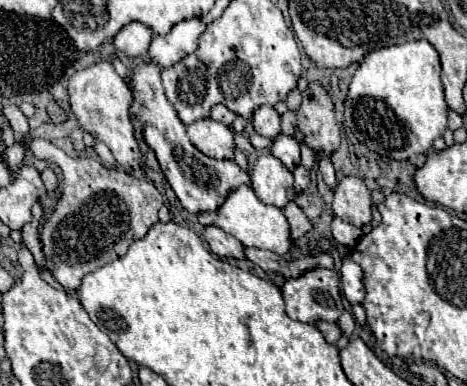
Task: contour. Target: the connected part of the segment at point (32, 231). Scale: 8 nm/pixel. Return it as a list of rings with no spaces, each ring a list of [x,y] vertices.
[[[36,202],[32,206],[32,220],[22,228],[22,242],[24,246],[32,252],[34,260],[40,264],[40,266],[46,266],[44,264],[44,254],[42,254],[42,244],[38,240],[38,224],[40,224],[40,218],[42,218],[42,208],[40,204]]]

